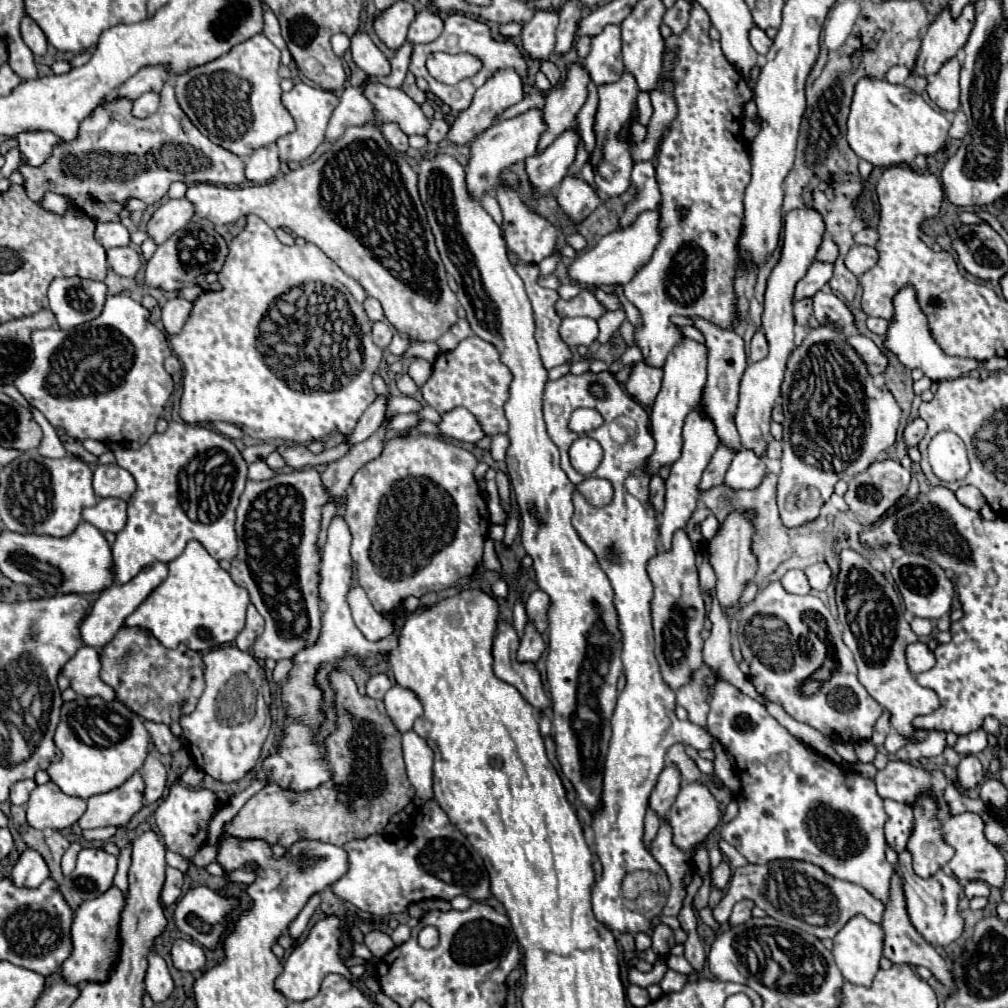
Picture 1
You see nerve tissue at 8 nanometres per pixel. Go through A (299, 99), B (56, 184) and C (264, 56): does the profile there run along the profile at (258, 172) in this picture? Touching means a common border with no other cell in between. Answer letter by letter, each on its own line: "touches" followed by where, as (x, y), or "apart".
A: touches (278, 153)
B: touches (243, 170)
C: touches (259, 148)

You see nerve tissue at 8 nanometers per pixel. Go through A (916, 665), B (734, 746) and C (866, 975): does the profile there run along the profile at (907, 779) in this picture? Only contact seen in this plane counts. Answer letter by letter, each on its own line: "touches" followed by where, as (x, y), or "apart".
A: apart
B: touches (876, 790)
C: apart

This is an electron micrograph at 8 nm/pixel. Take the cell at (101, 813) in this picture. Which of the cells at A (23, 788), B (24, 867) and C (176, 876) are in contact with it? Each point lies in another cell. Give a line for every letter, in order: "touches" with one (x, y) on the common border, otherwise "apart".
A: apart
B: apart
C: apart

